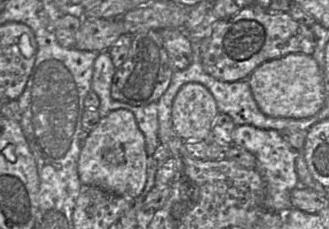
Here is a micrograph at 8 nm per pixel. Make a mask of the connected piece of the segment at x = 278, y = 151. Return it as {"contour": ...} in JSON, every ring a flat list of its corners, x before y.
{"contour":[[238,125,232,133,232,144,251,152,256,158,255,170,265,182,266,195,263,208,267,211,286,212,293,208,290,195,294,188,301,186,295,169,295,150,285,142,279,131,260,129,252,125]]}

